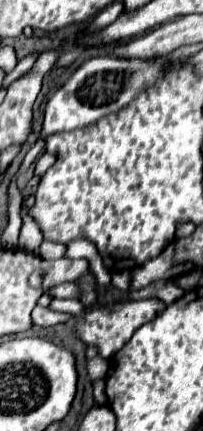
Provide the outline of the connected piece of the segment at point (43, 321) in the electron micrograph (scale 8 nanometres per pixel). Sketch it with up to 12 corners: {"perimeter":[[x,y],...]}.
{"perimeter":[[35,307],[33,323],[49,327],[71,319],[67,313],[57,313],[47,307]]}

